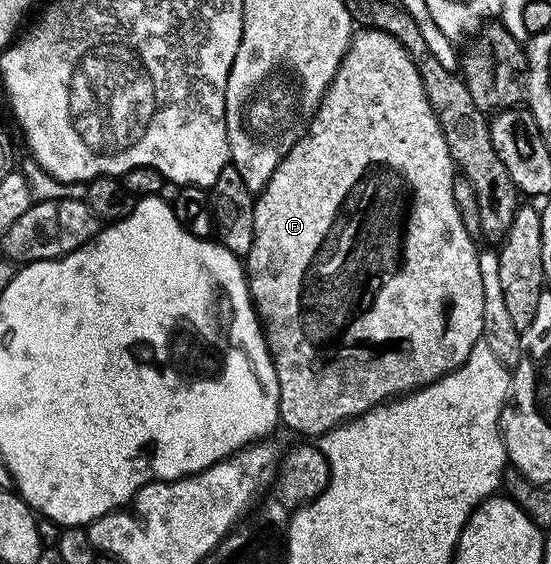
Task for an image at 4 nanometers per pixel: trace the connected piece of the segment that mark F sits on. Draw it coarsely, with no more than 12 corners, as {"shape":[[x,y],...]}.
{"shape":[[357,31],[256,201],[280,418],[324,436],[482,343],[406,46]]}

